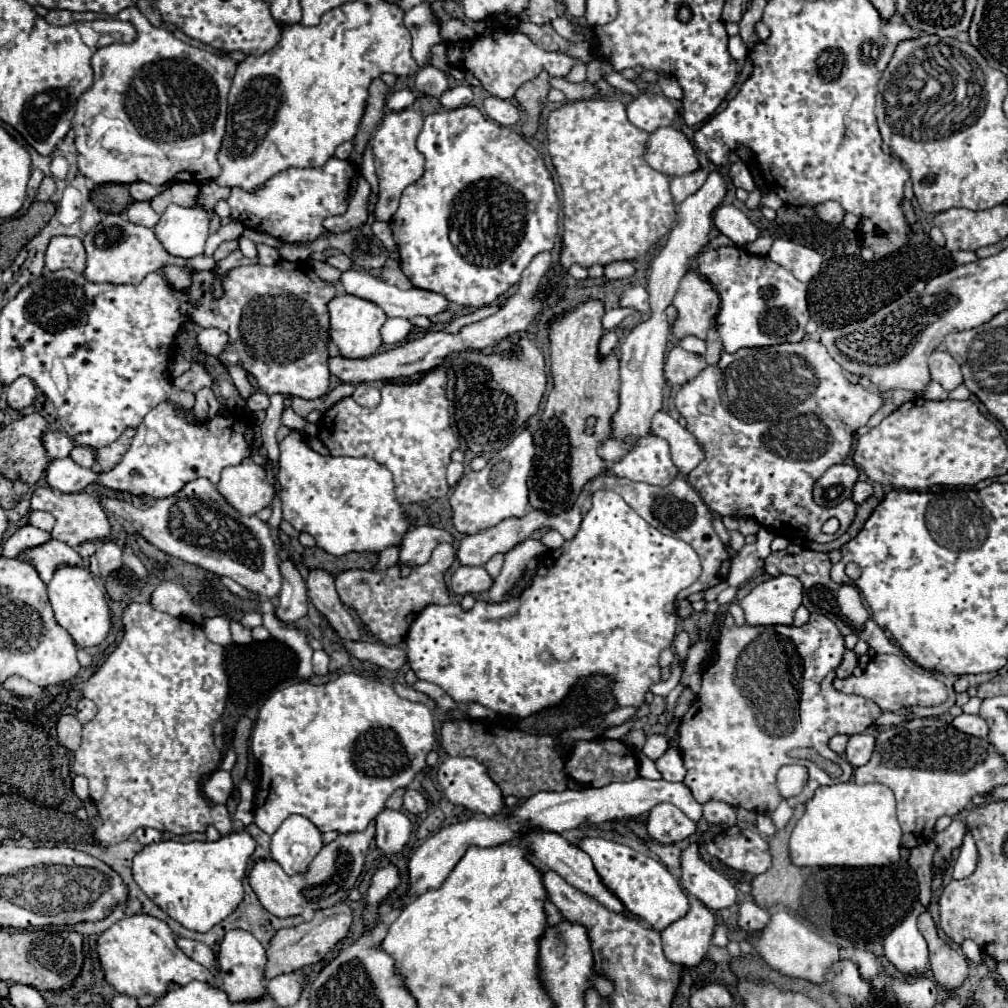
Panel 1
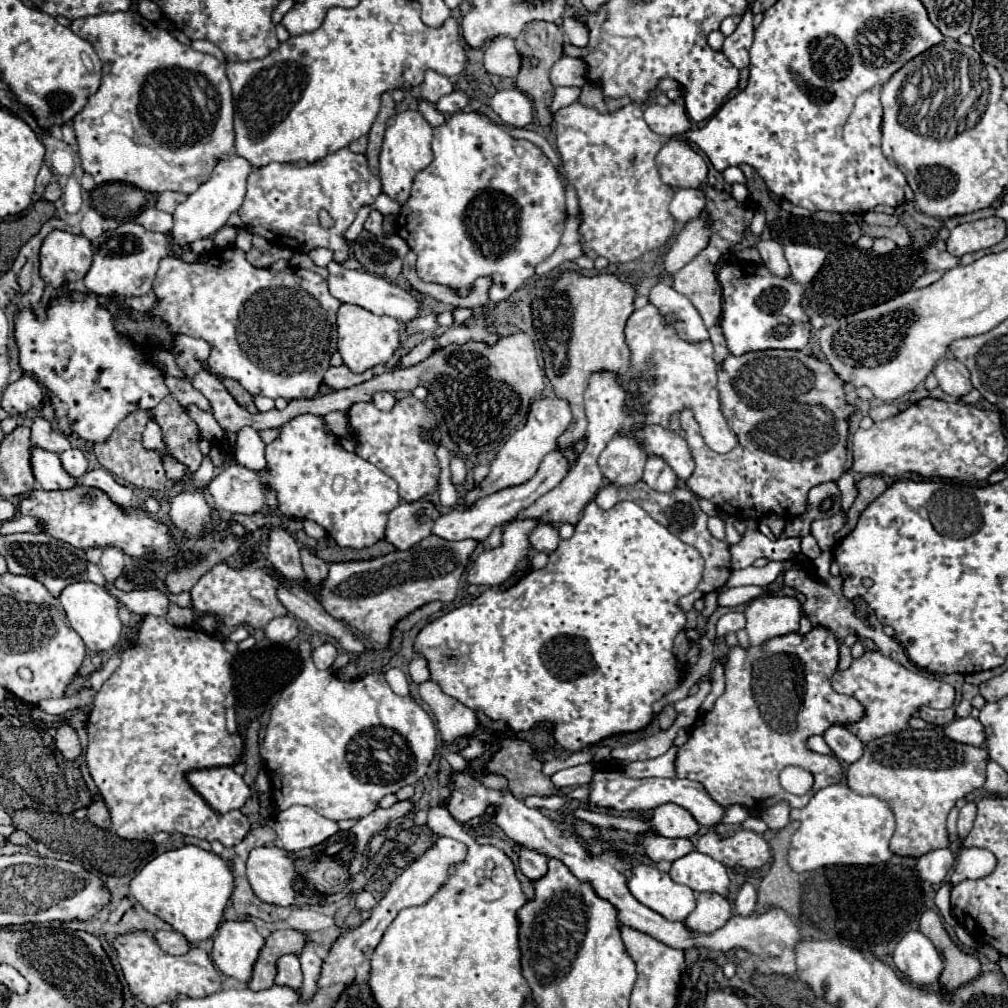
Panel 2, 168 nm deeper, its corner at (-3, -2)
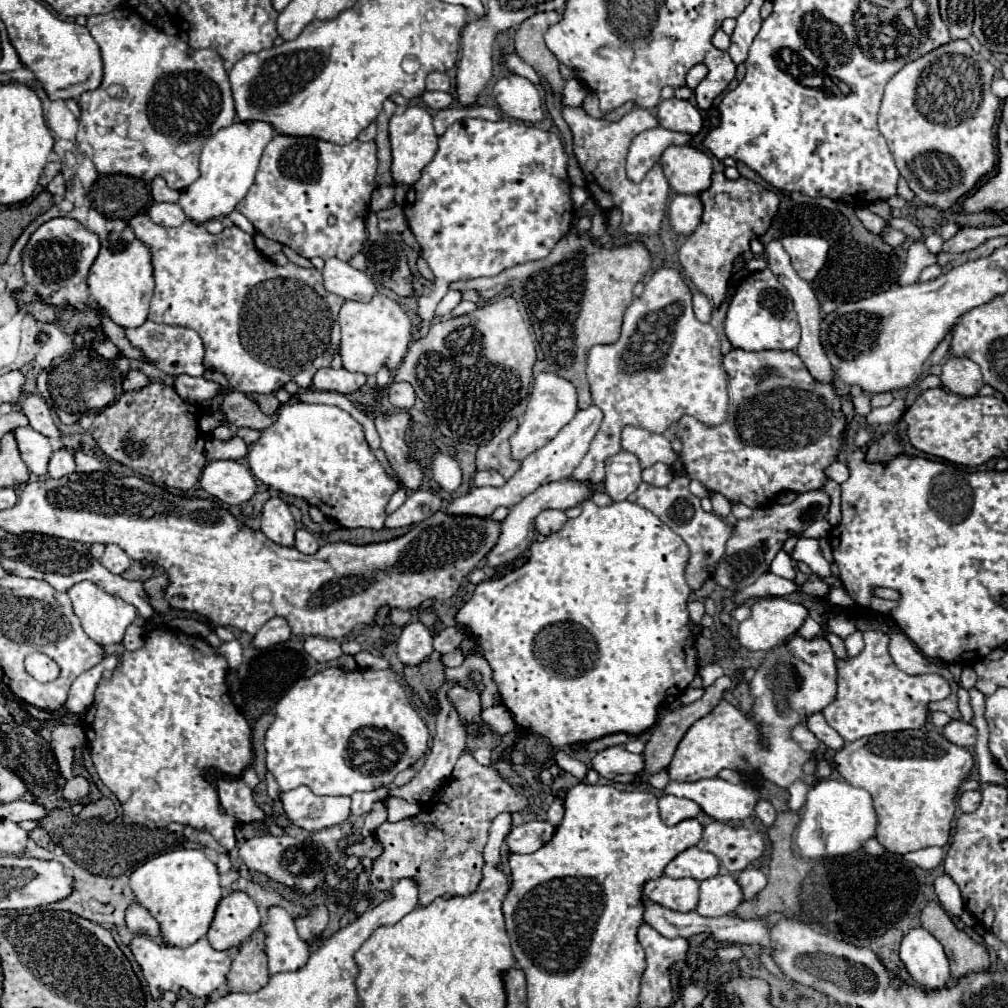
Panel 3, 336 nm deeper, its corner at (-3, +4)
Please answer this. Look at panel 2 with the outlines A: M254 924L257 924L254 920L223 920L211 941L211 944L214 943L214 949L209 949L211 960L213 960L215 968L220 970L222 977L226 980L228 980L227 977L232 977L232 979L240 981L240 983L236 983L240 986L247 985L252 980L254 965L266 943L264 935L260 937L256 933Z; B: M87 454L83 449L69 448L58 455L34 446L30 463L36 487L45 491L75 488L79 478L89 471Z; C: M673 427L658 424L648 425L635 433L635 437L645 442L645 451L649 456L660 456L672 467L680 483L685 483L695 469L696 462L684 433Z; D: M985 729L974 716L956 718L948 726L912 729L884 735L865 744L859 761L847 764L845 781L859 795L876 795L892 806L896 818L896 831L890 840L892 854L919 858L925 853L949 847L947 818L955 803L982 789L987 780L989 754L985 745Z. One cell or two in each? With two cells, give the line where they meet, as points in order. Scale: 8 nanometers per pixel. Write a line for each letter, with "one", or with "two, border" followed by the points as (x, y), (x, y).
A: one
B: two, border (59, 455), (61, 465), (77, 481)
C: one
D: two, border (944, 727), (943, 732), (954, 740), (975, 746), (984, 745)

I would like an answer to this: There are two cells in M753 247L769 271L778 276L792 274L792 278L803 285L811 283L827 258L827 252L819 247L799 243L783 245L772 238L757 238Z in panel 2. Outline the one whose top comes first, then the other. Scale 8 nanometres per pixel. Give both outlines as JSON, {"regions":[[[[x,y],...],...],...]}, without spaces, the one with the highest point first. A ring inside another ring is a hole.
{"regions":[[[[757,238],[753,246],[760,253],[764,262],[763,265],[766,265],[769,271],[778,276],[790,275],[790,268],[785,260],[783,246],[781,242],[773,241],[772,238],[769,240]]],[[[799,243],[785,244],[783,252],[792,278],[803,285],[811,283],[827,258],[823,249]]]]}

